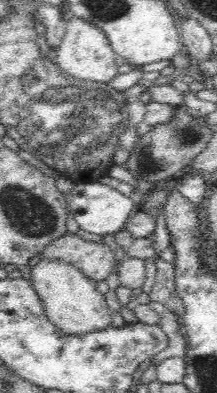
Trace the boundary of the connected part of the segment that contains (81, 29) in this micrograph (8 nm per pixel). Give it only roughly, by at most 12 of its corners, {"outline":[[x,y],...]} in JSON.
{"outline":[[73,17],[58,66],[78,80],[107,83],[118,67],[107,35]]}

